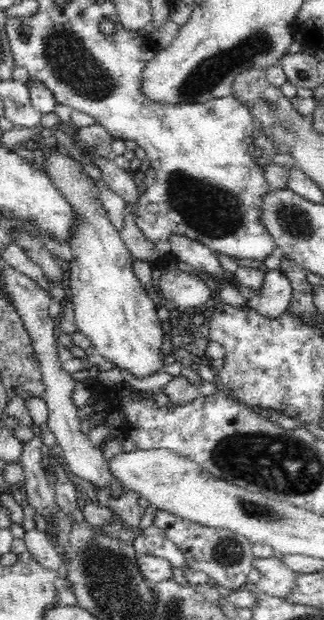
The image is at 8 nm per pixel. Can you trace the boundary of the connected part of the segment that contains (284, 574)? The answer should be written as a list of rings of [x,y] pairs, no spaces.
[[[277,555],[269,558],[254,558],[252,562],[261,573],[261,578],[252,588],[260,590],[269,596],[285,598],[291,594],[291,588],[295,586],[295,578],[299,573],[293,572]]]

